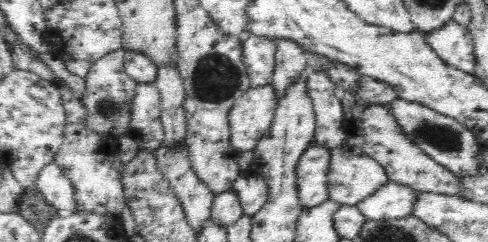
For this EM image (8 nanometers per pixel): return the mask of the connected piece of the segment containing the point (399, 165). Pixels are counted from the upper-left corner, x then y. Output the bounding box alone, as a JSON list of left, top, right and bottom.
[306,53,463,197]

